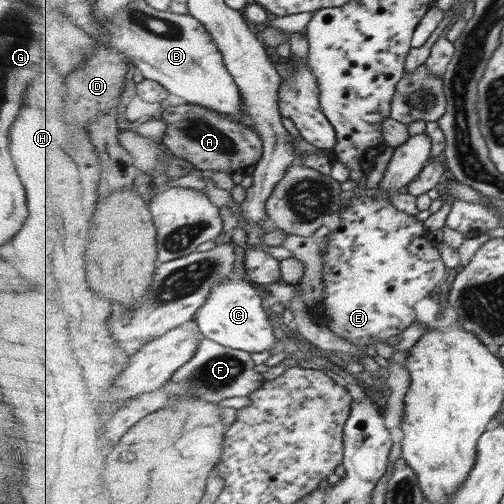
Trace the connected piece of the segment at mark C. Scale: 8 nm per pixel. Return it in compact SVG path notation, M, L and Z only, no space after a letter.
M245 278L223 280L217 286L213 286L208 302L198 310L194 319L204 337L232 349L255 354L271 350L277 342L275 327L263 308L263 298L258 286Z

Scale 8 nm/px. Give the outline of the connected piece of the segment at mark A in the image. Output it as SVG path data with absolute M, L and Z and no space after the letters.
M184 102L182 105L168 106L162 112L161 118L167 123L164 143L170 152L187 158L199 170L247 173L262 160L264 142L258 131L216 110Z

